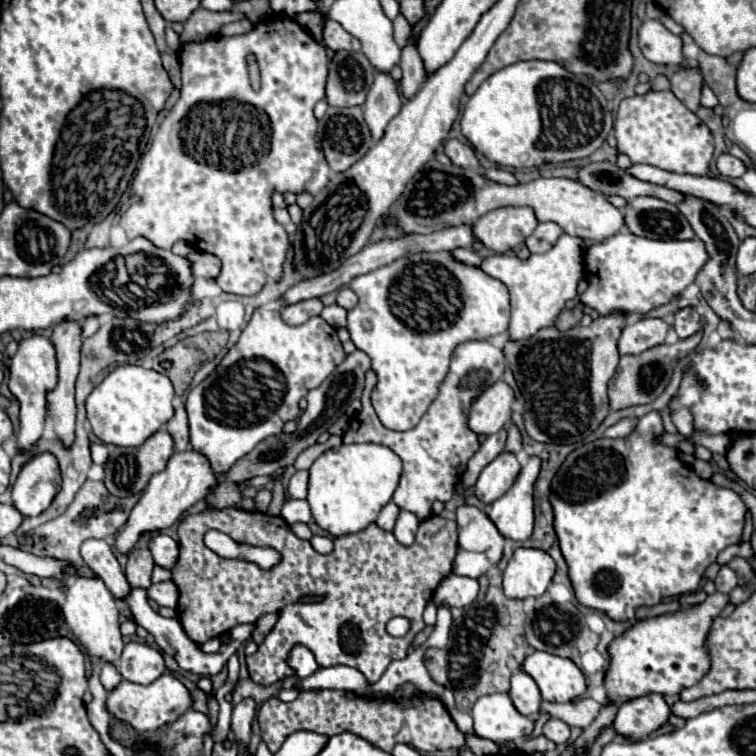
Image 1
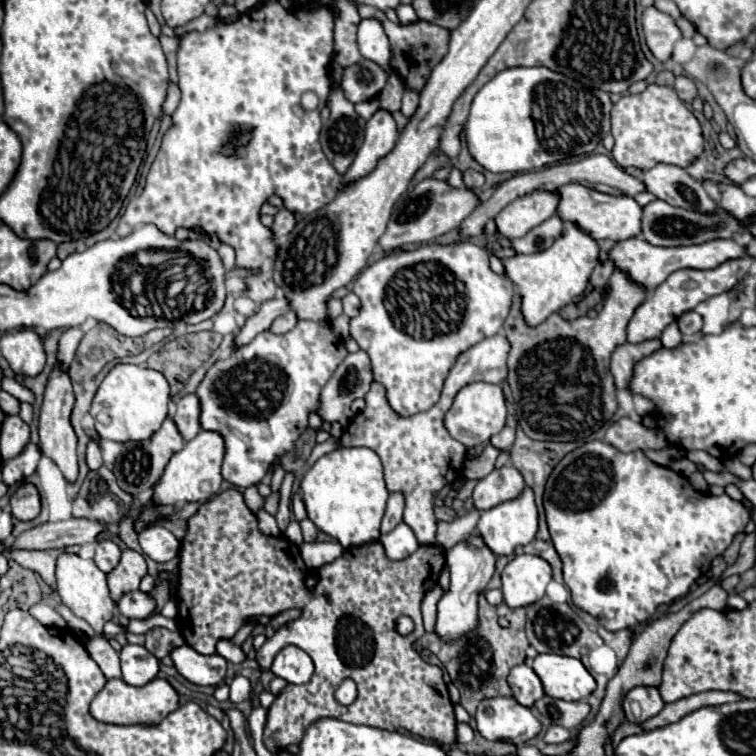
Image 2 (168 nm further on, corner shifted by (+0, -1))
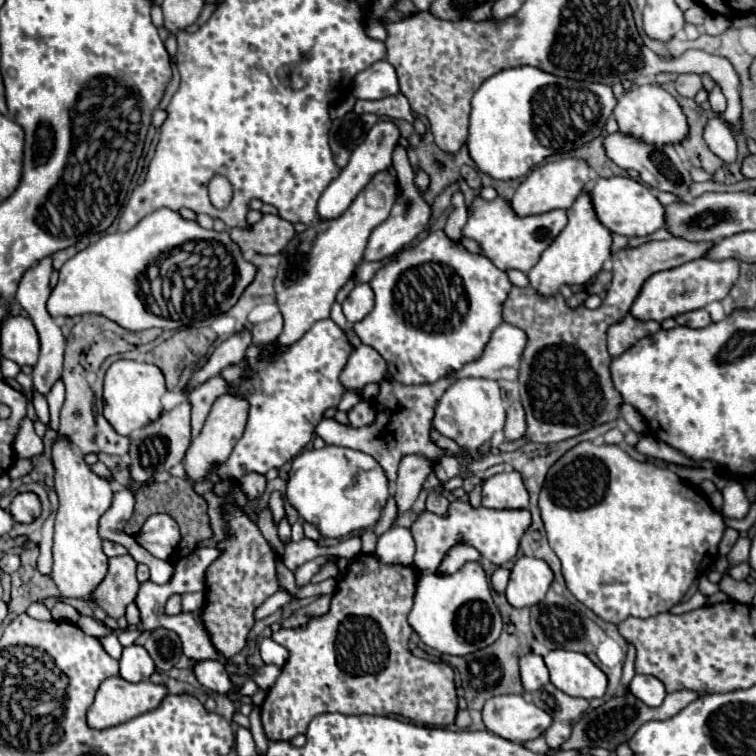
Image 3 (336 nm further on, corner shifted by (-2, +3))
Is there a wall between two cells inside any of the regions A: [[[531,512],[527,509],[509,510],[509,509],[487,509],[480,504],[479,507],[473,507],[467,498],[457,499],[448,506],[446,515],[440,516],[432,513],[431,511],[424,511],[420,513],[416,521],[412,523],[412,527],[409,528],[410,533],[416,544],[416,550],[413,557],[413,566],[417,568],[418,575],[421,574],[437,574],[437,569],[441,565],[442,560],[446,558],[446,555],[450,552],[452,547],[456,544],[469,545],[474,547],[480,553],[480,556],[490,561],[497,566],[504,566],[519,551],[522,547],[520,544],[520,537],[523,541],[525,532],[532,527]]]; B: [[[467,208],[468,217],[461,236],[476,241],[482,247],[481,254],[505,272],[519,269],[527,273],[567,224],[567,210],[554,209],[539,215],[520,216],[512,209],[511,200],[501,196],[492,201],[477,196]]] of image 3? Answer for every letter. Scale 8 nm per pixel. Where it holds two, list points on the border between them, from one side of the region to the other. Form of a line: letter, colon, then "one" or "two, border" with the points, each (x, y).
A: one
B: one

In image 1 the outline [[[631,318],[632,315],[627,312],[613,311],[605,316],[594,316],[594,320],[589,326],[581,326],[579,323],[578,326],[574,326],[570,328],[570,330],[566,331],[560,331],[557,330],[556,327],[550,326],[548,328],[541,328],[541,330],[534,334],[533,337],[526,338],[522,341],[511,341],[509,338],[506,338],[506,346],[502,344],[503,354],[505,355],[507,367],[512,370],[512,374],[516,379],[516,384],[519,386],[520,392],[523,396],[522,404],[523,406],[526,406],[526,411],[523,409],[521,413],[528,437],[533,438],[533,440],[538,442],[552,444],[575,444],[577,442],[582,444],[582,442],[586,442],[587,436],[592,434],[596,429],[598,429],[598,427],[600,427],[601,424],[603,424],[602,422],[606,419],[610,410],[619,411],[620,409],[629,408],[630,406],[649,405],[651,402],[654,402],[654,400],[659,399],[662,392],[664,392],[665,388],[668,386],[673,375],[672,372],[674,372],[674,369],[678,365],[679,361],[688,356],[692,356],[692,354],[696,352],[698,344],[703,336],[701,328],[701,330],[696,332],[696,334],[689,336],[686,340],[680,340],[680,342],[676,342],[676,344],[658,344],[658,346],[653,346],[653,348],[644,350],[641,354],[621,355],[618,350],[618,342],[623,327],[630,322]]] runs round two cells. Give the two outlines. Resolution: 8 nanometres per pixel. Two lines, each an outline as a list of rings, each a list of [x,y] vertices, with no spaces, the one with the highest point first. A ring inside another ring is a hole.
[[[613,311],[610,314],[605,316],[596,315],[592,324],[589,326],[581,326],[580,323],[578,326],[570,328],[570,330],[560,331],[556,327],[550,326],[548,328],[541,328],[538,333],[534,334],[533,337],[526,338],[522,341],[511,341],[509,338],[506,338],[505,343],[502,344],[503,354],[505,355],[505,361],[507,367],[512,370],[512,374],[516,379],[516,384],[520,388],[520,392],[523,396],[523,406],[526,406],[526,411],[522,410],[522,416],[525,426],[525,431],[528,434],[528,437],[533,438],[533,440],[543,443],[552,443],[552,444],[575,444],[577,442],[581,443],[586,442],[587,436],[592,434],[601,424],[603,420],[606,419],[606,416],[610,413],[611,407],[609,403],[609,396],[607,394],[608,383],[613,378],[616,367],[618,366],[619,360],[621,358],[620,351],[618,350],[618,342],[620,335],[622,333],[623,327],[630,322],[632,315],[627,312]]]
[[[701,328],[696,334],[689,336],[686,340],[680,340],[676,344],[658,344],[658,346],[644,350],[641,354],[621,355],[615,374],[607,388],[611,410],[619,411],[630,406],[649,405],[659,399],[668,386],[673,375],[672,372],[679,361],[696,352],[702,336]]]

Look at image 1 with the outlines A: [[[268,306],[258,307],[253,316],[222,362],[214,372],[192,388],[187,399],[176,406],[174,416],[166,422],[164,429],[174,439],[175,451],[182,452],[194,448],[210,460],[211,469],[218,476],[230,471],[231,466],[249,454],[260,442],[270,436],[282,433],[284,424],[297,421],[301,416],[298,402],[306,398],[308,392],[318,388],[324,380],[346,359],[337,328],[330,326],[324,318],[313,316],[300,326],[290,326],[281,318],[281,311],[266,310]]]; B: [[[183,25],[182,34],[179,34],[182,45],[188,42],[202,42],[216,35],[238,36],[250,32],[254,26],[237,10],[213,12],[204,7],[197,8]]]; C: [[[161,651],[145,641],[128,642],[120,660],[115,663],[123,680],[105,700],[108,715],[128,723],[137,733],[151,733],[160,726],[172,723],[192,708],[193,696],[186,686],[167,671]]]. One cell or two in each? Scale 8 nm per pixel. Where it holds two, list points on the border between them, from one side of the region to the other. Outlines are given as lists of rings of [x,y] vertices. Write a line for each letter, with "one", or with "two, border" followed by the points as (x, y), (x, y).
A: two, border (183, 402), (187, 415), (189, 444), (191, 446)
B: two, border (245, 18), (225, 23), (218, 30), (219, 34)
C: two, border (167, 672), (162, 673), (147, 684), (123, 679)

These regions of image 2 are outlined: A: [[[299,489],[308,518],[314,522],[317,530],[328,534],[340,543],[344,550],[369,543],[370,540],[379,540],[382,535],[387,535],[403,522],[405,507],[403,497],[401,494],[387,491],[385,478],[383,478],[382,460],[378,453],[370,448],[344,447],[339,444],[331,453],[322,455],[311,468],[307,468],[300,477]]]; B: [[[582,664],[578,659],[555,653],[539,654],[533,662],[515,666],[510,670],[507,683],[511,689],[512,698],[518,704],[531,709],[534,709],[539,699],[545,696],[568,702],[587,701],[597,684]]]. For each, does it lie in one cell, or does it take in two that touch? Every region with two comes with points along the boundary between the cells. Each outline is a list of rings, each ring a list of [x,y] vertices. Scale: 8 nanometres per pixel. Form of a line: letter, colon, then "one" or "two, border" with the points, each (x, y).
A: two, border (391, 493), (387, 498), (380, 519), (379, 533), (381, 535)
B: two, border (530, 663), (531, 669), (541, 682), (545, 695)

